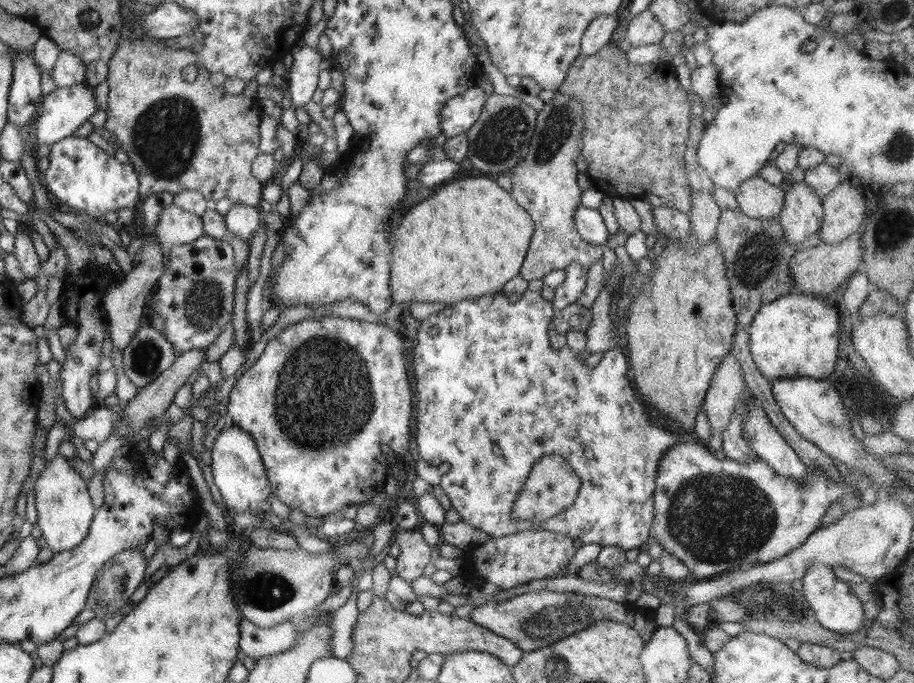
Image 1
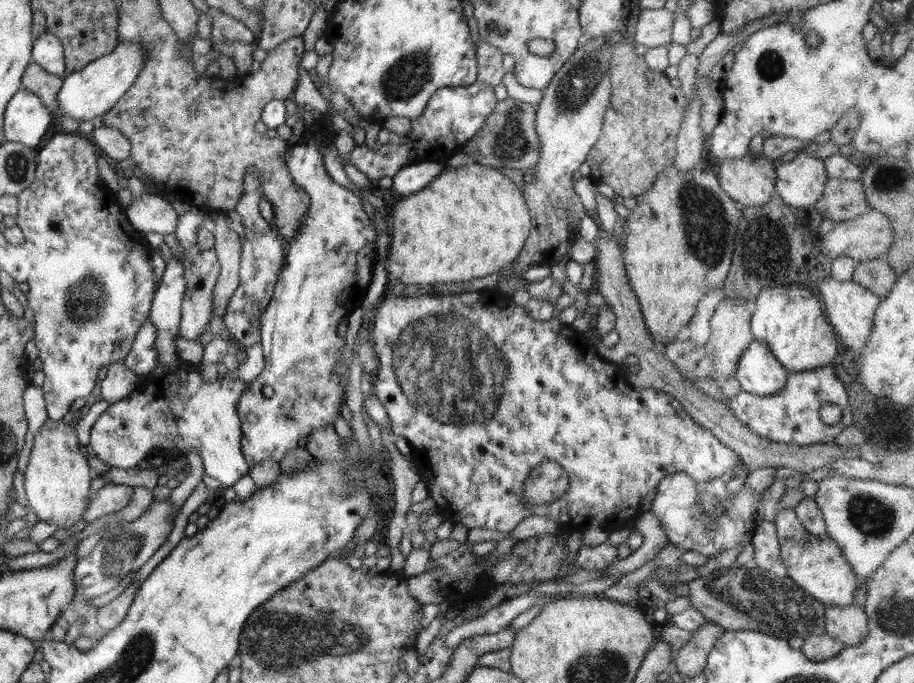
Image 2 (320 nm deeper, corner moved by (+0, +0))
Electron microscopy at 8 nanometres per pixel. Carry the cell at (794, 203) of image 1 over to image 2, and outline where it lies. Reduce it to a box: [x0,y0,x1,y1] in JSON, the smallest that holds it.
[775,150,828,210]

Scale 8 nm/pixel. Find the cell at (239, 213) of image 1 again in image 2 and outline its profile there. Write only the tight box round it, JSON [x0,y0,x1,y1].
[223,228,285,348]

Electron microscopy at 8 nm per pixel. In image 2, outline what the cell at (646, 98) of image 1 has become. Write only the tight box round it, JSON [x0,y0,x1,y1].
[586,30,688,197]

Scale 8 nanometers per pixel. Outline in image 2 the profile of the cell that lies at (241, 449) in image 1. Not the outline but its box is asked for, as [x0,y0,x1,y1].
[89,257,251,489]

